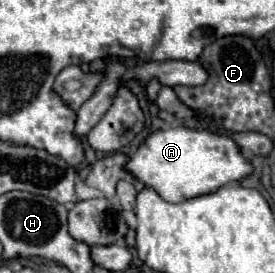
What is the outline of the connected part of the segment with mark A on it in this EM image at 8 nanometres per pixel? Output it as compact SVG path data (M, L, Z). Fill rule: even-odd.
M184 124L152 132L126 168L132 170L140 182L154 188L166 202L184 202L188 198L212 194L228 182L248 178L254 170L230 136L210 130L194 130Z

